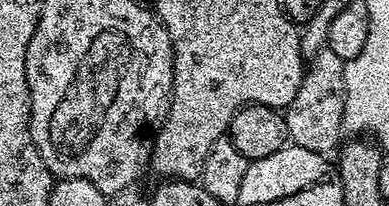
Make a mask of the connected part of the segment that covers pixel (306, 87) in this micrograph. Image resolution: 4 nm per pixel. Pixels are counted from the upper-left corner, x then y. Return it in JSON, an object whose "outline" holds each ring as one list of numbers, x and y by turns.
{"outline":[[323,48,314,62,302,75,300,92,296,92,296,100,285,107,286,123,290,133,289,141,300,148,308,148,317,154,329,155,330,150,337,151,338,140,344,136,342,117,344,116,344,68,345,62,336,52]]}

